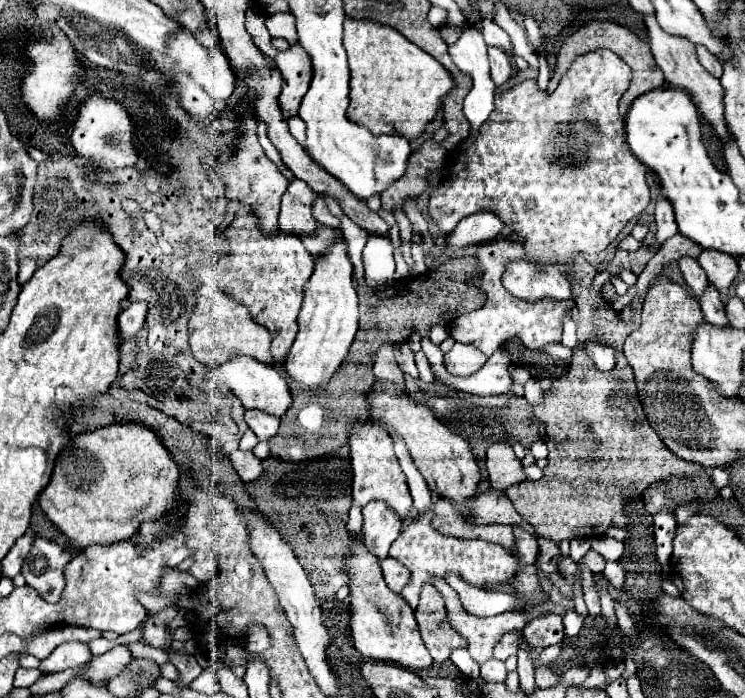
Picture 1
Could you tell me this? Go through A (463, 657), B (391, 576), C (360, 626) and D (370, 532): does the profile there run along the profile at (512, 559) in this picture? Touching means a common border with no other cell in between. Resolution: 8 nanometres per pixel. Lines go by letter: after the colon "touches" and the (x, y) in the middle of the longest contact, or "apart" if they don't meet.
A: apart
B: touches (405, 567)
C: touches (406, 601)
D: touches (393, 542)

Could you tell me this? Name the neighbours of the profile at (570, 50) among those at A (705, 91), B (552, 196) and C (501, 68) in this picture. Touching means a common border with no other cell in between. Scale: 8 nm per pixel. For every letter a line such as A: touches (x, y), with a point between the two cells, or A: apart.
A: touches (656, 62)
B: touches (589, 52)
C: apart

